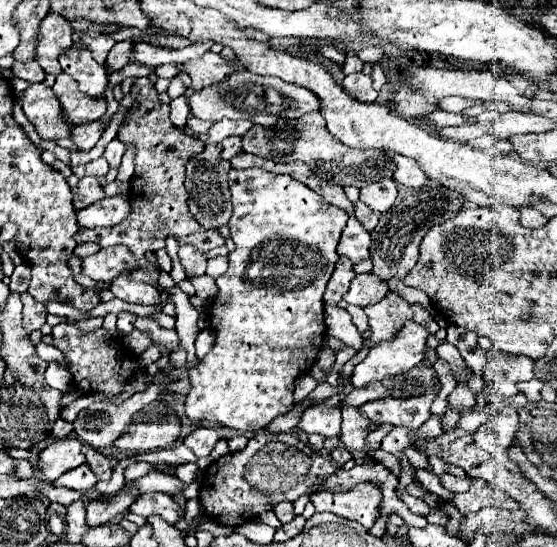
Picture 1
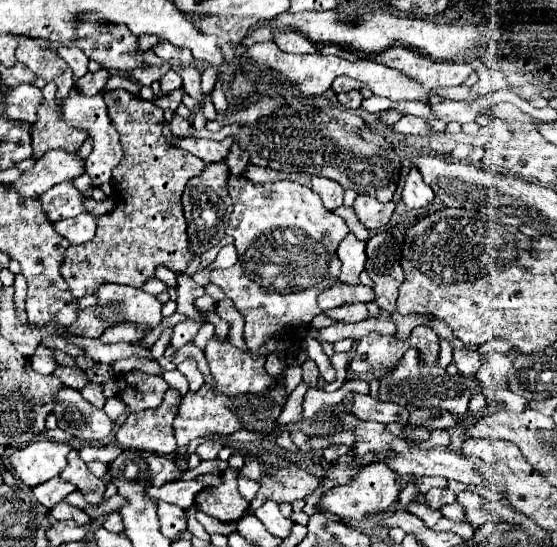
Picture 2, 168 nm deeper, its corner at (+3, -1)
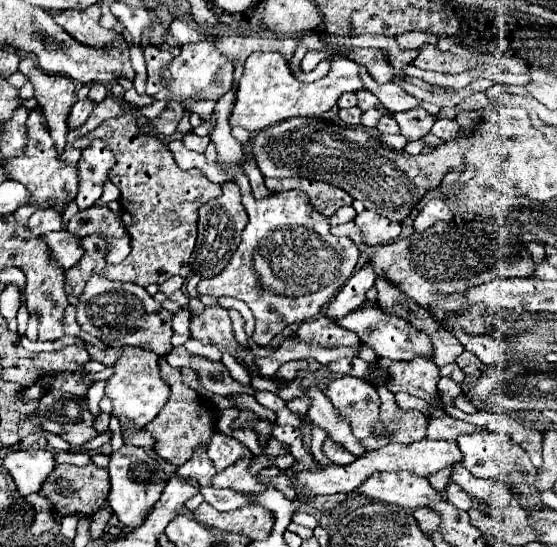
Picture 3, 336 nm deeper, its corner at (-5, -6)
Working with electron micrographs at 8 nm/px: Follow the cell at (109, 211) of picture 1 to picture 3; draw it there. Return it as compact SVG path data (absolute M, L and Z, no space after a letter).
M56 231L56 233L48 233L42 237L44 243L48 243L50 255L52 259L56 259L56 265L60 269L70 269L72 265L76 265L82 257L82 247L80 247L80 239L70 235L68 231Z

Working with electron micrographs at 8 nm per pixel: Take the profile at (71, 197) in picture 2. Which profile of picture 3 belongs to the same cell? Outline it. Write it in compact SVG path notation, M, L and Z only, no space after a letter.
M44 209L44 211L34 211L32 217L28 219L26 227L34 235L46 235L50 231L60 231L64 227L64 221L54 209Z

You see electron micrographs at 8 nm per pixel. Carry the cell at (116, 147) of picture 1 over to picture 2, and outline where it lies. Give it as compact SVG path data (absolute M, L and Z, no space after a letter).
M72 86L68 98L64 98L62 102L64 108L64 118L70 126L78 126L78 128L86 128L88 136L94 140L94 148L90 152L90 156L86 158L86 174L92 178L94 186L102 186L112 182L112 170L118 166L120 158L122 158L122 150L120 150L120 140L116 134L116 128L112 126L112 120L108 118L108 106L102 98L102 94L96 96L86 96L80 94L80 90L76 86Z

